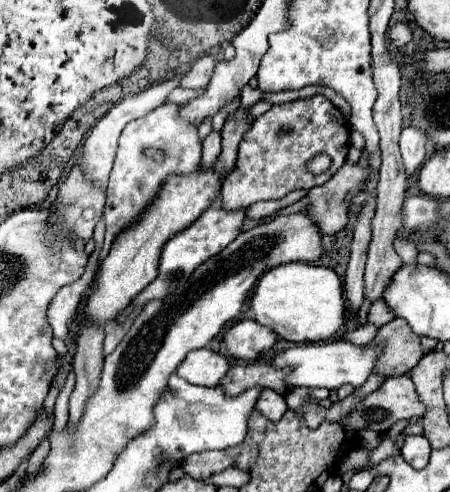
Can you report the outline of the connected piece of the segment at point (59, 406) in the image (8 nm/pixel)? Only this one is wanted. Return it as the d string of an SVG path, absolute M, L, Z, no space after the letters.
M70 372L68 380L66 380L66 384L64 384L64 388L62 388L60 396L58 396L58 400L56 400L56 406L54 406L54 414L56 414L56 418L54 418L54 430L62 428L62 424L68 422L68 398L70 398L70 394L74 390L74 382L76 382L76 374Z

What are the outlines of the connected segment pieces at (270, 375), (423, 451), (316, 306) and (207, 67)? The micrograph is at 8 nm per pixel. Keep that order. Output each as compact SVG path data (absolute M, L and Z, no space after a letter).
M262 358L248 366L232 366L220 386L228 394L240 394L254 386L264 386L276 390L278 394L288 394L292 390L292 386L286 384L288 372L288 368L276 368L268 358Z
M408 436L402 448L402 456L406 458L406 462L420 470L428 464L428 456L430 456L430 444L424 436Z
M292 262L268 270L256 284L250 300L254 320L270 326L290 342L320 342L334 336L348 320L344 286L338 274L326 266Z
M206 54L202 58L198 58L192 68L182 76L180 80L180 88L190 88L190 90L200 90L206 88L210 76L212 76L212 68L214 68L214 56Z

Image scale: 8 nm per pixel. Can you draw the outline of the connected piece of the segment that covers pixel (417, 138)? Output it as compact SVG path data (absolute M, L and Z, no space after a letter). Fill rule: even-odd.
M412 126L404 128L400 134L400 152L406 176L412 176L426 158L426 136Z

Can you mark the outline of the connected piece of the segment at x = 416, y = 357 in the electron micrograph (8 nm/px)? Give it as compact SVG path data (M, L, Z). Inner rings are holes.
M394 318L392 322L384 324L372 344L378 342L384 342L386 348L378 358L374 372L384 374L386 378L410 372L424 356L420 338L410 330L408 322L402 318Z

